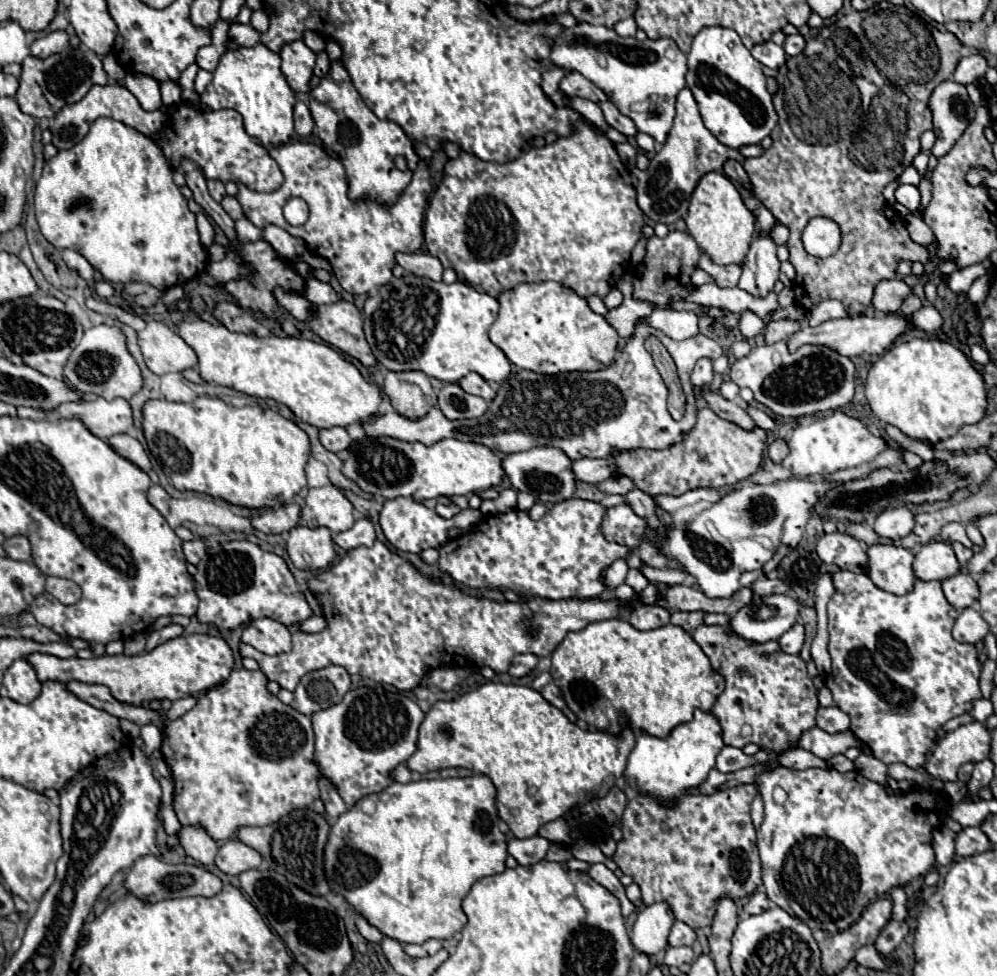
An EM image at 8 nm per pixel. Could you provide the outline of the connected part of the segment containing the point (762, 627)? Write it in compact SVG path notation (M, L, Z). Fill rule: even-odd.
M767 595L751 601L731 615L727 631L753 641L767 643L779 639L795 623L799 615L799 603L789 595Z

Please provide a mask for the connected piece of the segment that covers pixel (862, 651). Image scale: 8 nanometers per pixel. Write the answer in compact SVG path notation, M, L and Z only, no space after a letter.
M839 569L833 573L833 585L837 593L833 593L827 605L829 655L833 669L827 675L827 687L833 693L835 705L851 717L851 731L857 739L861 739L869 749L873 747L873 755L877 755L885 765L905 763L919 771L933 755L939 741L937 733L943 727L933 725L931 711L945 715L949 721L957 715L969 713L973 709L973 701L981 699L981 663L977 649L971 643L959 643L951 637L951 627L959 611L945 599L939 581L917 579L913 591L907 595L893 595L875 587L865 573Z

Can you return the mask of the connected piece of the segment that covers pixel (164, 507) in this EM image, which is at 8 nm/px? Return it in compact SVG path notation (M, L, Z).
M151 485L149 491L147 491L147 499L149 499L149 503L151 503L163 517L169 515L169 501L171 501L171 497L167 495L167 491L165 491L161 485Z

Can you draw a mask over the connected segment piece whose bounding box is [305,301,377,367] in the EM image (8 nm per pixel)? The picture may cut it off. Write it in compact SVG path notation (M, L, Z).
M337 301L331 305L313 305L313 315L305 323L325 343L355 357L365 367L377 365L375 355L363 333L363 313L349 301Z

